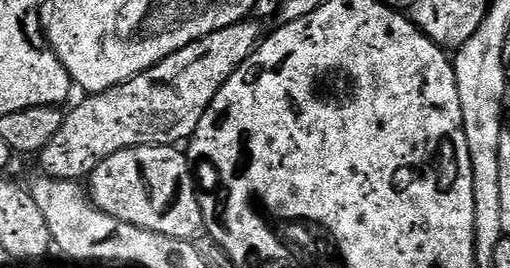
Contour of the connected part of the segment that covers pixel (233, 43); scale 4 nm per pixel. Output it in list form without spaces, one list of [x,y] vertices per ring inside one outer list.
[[[244,19],[228,29],[213,31],[213,35],[205,35],[169,55],[152,69],[147,69],[141,75],[121,83],[104,93],[92,93],[84,96],[83,102],[72,113],[63,118],[61,131],[53,135],[53,140],[38,153],[37,161],[44,174],[54,177],[57,181],[78,181],[90,178],[91,172],[109,155],[117,155],[117,151],[125,151],[129,147],[142,145],[174,145],[186,142],[197,131],[197,123],[205,115],[205,111],[213,103],[217,91],[232,75],[250,59],[257,46],[264,40],[265,32],[255,19]]]

